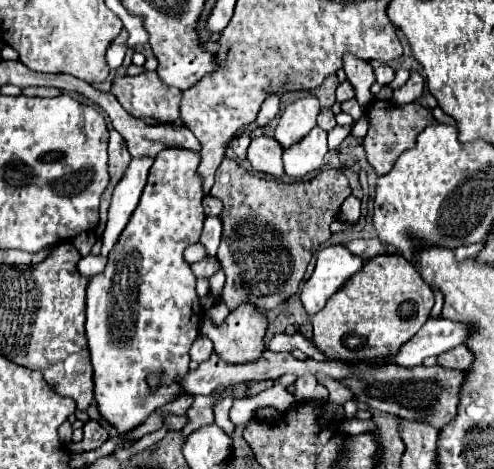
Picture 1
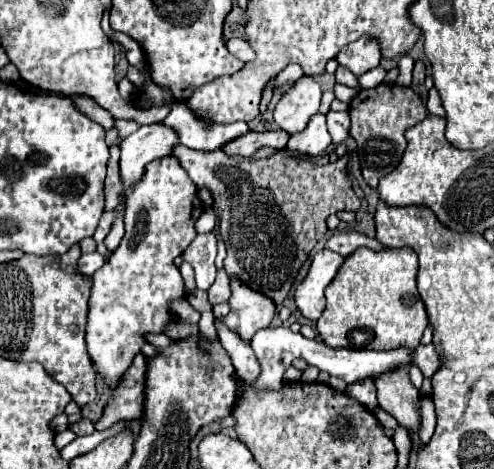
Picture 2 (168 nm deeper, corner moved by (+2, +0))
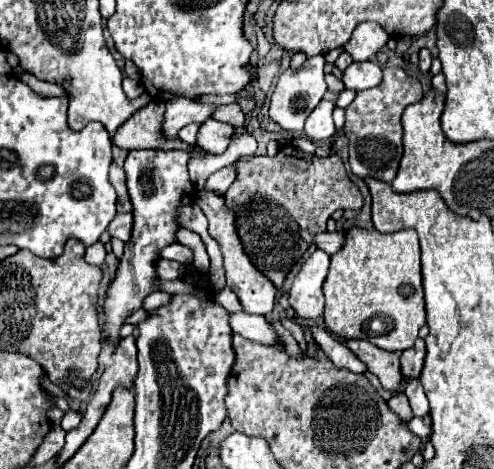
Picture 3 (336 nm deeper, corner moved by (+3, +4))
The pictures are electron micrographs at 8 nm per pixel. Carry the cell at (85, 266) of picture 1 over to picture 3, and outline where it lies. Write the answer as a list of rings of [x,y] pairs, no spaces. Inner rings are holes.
[[[96,242],[94,246],[86,248],[86,254],[84,254],[84,260],[92,266],[102,266],[104,264],[104,256],[106,256],[106,250],[104,250],[104,244]]]

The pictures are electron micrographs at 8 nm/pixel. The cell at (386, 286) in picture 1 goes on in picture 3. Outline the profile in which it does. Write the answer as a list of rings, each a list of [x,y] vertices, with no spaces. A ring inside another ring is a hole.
[[[352,228],[346,234],[346,244],[332,258],[328,278],[324,282],[324,324],[326,328],[342,340],[368,340],[382,350],[406,350],[414,346],[418,330],[426,322],[424,314],[424,294],[422,294],[422,274],[420,274],[420,246],[418,234],[414,230],[400,230],[394,234],[380,234],[376,230],[366,232]]]

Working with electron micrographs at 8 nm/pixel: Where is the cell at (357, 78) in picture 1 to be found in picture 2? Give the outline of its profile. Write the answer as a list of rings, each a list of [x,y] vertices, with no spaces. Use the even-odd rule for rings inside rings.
[[[361,36],[359,40],[347,44],[339,54],[337,62],[345,68],[349,68],[355,76],[363,74],[365,70],[371,70],[379,66],[381,62],[381,48],[373,36]]]

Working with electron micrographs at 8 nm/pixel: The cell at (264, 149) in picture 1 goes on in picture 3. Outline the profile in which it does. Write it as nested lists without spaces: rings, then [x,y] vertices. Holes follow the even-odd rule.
[[[208,120],[202,124],[198,132],[198,146],[202,146],[210,154],[222,154],[228,148],[234,134],[236,134],[236,128],[232,124]]]

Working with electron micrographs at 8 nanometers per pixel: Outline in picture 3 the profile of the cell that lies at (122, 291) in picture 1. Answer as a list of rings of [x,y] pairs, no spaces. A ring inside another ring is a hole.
[[[130,150],[130,154],[126,156],[124,172],[126,172],[128,194],[132,198],[134,226],[132,226],[132,236],[124,246],[124,254],[118,260],[116,274],[114,274],[110,286],[108,286],[106,300],[104,300],[104,306],[102,306],[102,324],[100,324],[106,342],[112,344],[112,346],[118,346],[120,328],[126,322],[126,318],[142,308],[142,302],[148,294],[160,290],[160,286],[158,286],[160,278],[156,274],[156,262],[160,260],[160,250],[166,248],[168,244],[176,242],[176,230],[180,230],[180,222],[176,222],[176,210],[180,208],[180,204],[184,204],[186,196],[196,194],[196,186],[192,184],[190,176],[188,176],[186,162],[188,162],[188,154],[184,150]]]

